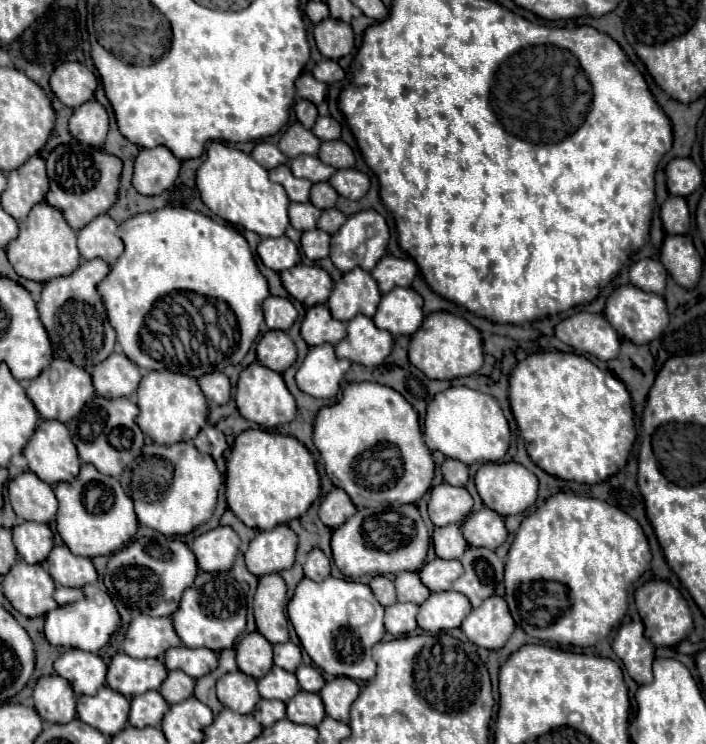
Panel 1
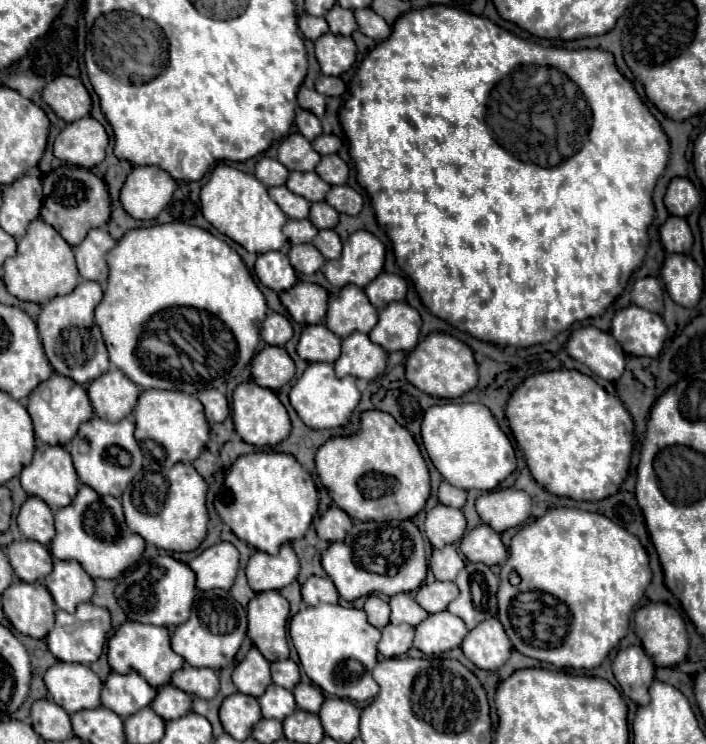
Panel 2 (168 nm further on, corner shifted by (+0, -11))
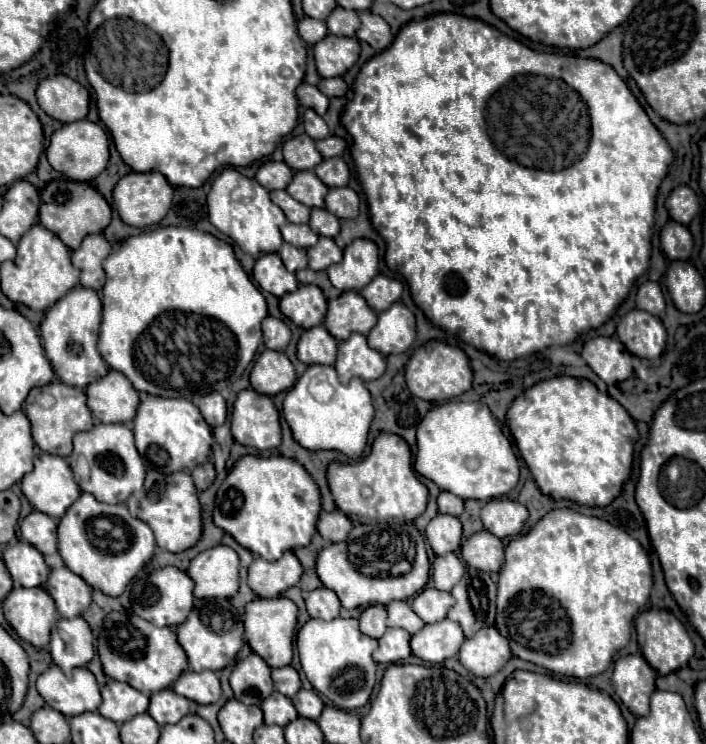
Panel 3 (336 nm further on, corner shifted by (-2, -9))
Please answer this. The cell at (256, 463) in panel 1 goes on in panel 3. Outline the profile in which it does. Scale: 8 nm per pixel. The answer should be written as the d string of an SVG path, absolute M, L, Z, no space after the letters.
M247 454L237 460L219 486L213 522L255 556L275 562L285 550L295 550L311 542L319 512L319 488L299 462L279 454L269 458Z

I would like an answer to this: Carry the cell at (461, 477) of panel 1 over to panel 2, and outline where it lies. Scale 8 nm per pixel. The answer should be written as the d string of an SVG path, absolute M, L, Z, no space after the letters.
M445 480L441 482L441 486L439 486L439 502L441 504L453 506L453 508L463 508L465 500L467 500L467 492L463 488L457 488Z

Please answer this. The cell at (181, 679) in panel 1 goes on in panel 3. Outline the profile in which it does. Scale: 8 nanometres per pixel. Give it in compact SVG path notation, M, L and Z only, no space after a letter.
M159 690L159 692L151 694L147 714L159 726L179 722L179 718L183 718L187 712L189 712L189 700L179 698L179 694L175 694L173 690Z

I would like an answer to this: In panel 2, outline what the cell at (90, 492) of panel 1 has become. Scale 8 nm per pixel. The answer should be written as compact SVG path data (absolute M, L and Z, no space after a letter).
M81 484L69 506L55 512L57 534L51 540L51 554L59 560L77 560L93 578L117 578L125 568L135 564L145 540L137 534L127 534L121 500L115 496L99 496L91 486Z

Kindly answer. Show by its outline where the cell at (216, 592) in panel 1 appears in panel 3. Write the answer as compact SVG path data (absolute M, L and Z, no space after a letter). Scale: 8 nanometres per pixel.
M195 600L189 618L181 626L177 626L177 640L187 652L191 670L217 672L235 660L235 654L243 644L243 632L245 630L239 620L239 614L235 608L231 608L229 600Z

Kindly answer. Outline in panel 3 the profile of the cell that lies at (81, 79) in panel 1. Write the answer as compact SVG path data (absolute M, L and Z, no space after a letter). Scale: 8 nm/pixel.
M59 74L39 82L37 102L51 118L59 122L77 122L87 116L89 92L77 80Z

